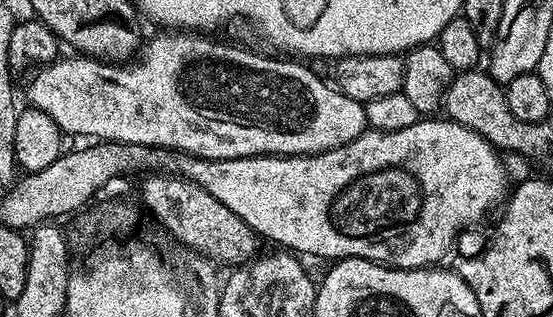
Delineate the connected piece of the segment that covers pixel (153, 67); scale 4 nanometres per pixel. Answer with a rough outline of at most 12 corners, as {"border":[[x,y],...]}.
{"border":[[199,31],[60,56],[30,108],[96,142],[304,157],[367,132],[310,64]]}

